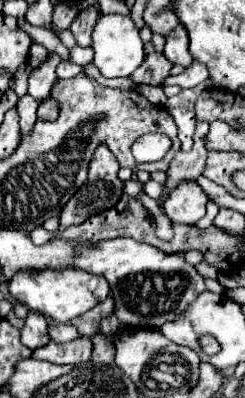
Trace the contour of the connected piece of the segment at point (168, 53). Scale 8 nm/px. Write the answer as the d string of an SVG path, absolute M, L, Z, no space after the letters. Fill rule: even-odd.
M177 24L167 36L167 42L165 42L165 58L173 64L181 64L181 66L189 66L193 62L193 56L189 54L189 38L187 38L187 30Z

